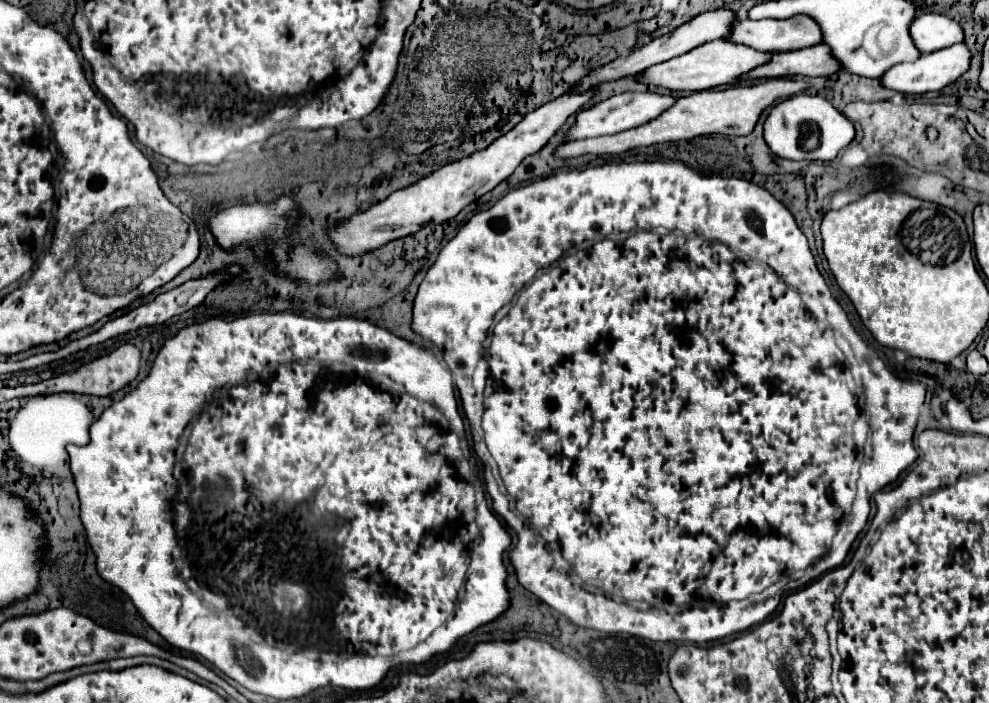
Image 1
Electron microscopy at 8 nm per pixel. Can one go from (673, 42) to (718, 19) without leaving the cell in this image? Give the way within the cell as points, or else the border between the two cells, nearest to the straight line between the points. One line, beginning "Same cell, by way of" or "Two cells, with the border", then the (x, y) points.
Same cell, by way of (695, 31)

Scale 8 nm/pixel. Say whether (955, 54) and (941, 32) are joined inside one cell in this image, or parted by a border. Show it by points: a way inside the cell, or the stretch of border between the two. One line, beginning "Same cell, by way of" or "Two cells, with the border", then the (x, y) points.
Two cells, with the border (923, 54), (933, 53), (934, 51), (950, 47), (950, 45), (955, 45), (956, 43), (964, 42)

